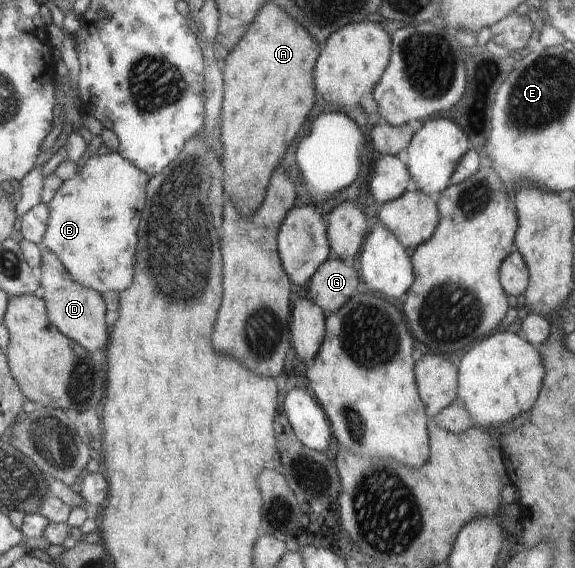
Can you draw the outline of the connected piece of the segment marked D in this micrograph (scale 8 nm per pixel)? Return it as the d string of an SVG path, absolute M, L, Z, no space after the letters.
M43 250L43 261L41 264L38 279L43 288L43 299L47 303L48 318L53 326L63 335L73 339L73 342L80 343L85 350L99 350L110 340L110 331L105 320L106 304L104 296L100 291L81 286L72 278L72 275L65 270L64 263L57 258L57 254Z

